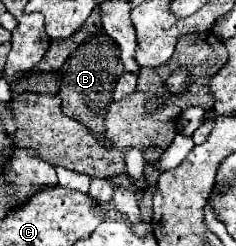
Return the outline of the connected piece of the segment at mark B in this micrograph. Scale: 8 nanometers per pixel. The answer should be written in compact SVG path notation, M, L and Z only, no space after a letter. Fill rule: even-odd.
M98 31L98 35L92 35L90 39L86 39L86 43L82 43L82 47L78 47L78 51L74 51L70 59L66 59L60 71L62 85L58 95L62 99L62 113L70 119L80 121L100 143L106 143L104 117L112 103L116 81L122 73L124 73L124 67L120 61L118 45L112 43L112 39L104 31Z

